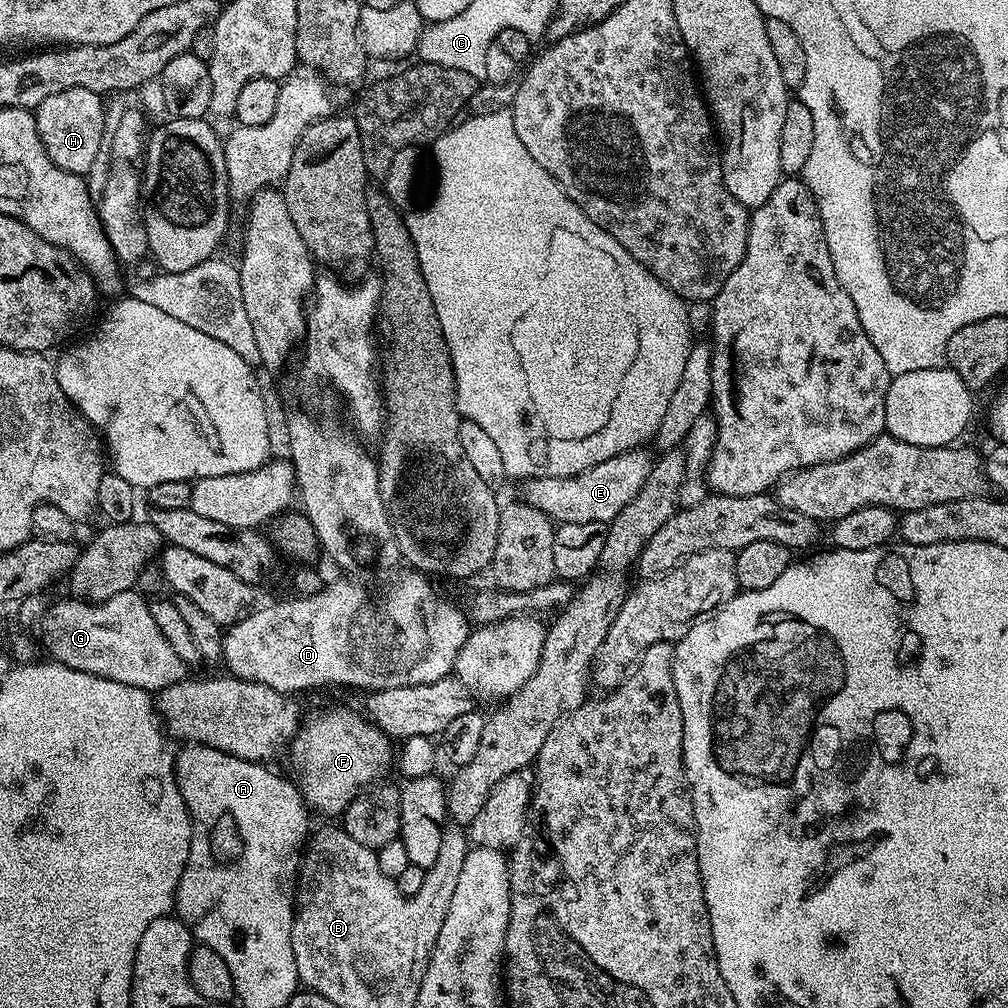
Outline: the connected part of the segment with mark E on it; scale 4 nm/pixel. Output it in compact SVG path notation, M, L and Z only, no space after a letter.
M643 447L631 448L629 452L623 452L614 458L597 460L594 466L581 468L580 472L573 476L559 476L558 478L550 478L547 476L546 478L529 480L523 485L523 503L542 510L542 514L546 514L553 522L559 522L560 524L598 522L599 524L607 526L607 524L619 514L622 510L622 506L626 506L636 497L638 490L642 490L642 486L650 474L654 460L653 457L648 457L644 451L645 449Z

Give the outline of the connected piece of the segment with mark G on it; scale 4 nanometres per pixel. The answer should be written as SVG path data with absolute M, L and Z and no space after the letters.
M129 590L114 594L114 598L89 603L87 600L67 598L43 609L44 621L40 624L40 632L44 635L44 648L55 663L65 664L74 670L82 670L86 674L94 674L102 678L110 678L114 682L126 682L126 686L141 688L144 692L155 694L166 686L174 686L174 682L185 679L186 666L170 642L162 638L162 630L154 626L154 618L150 618L148 600L140 592Z

